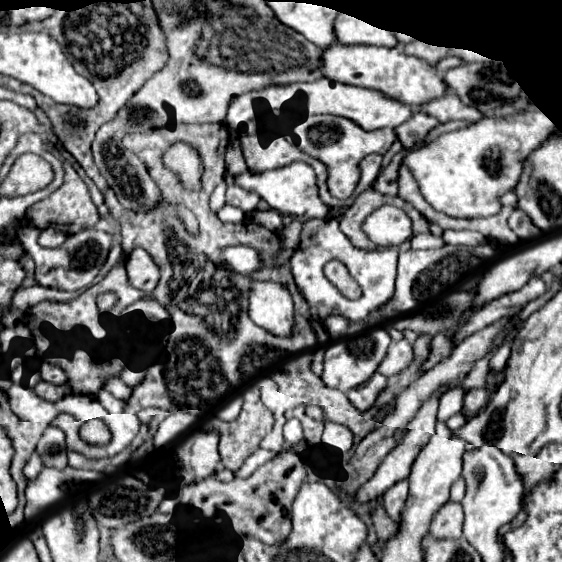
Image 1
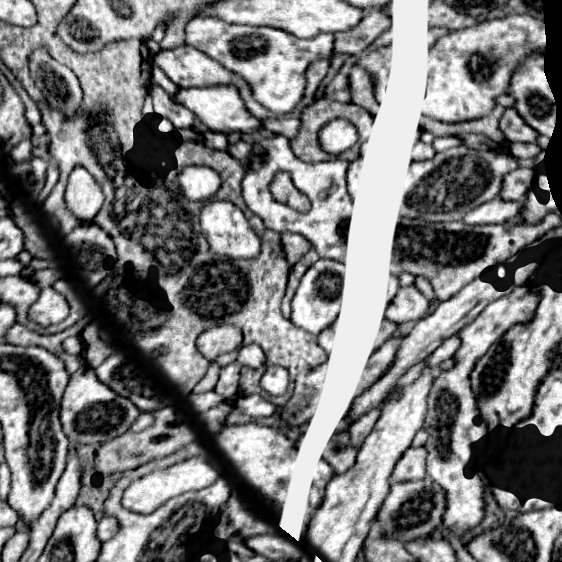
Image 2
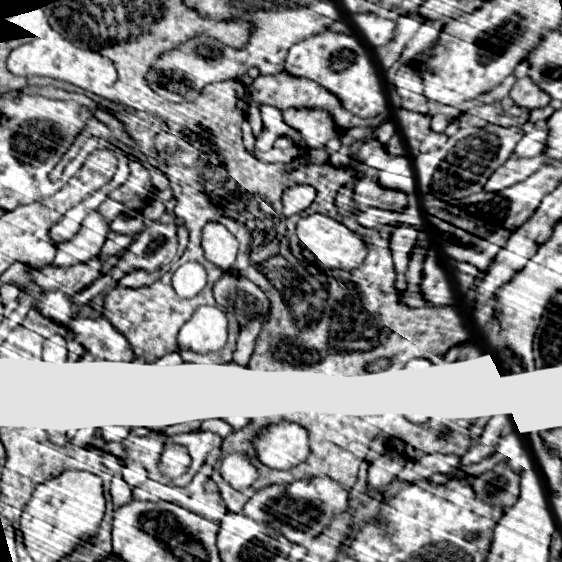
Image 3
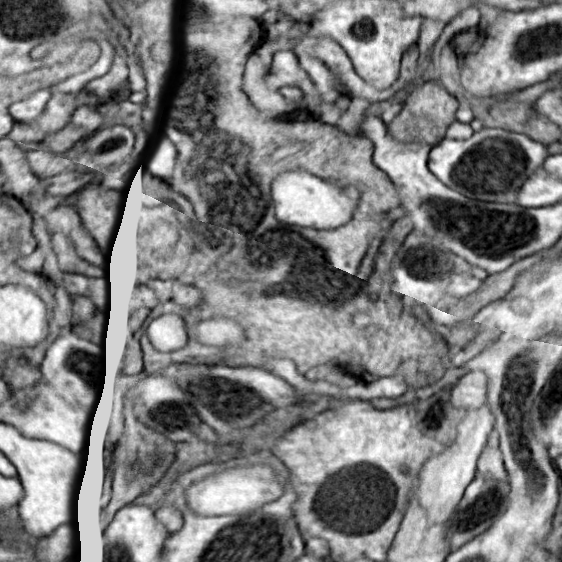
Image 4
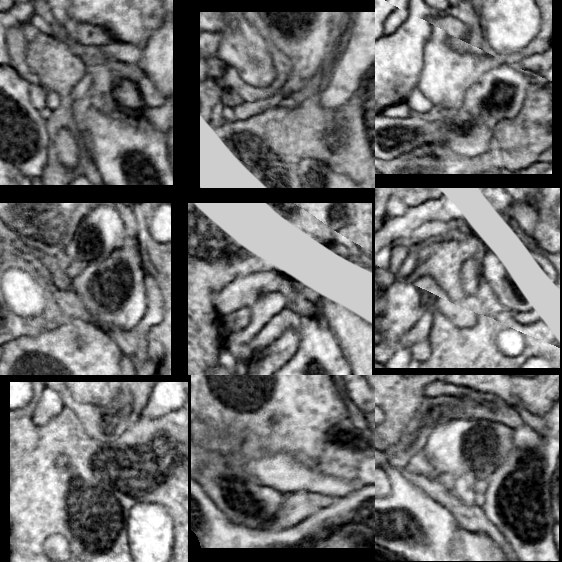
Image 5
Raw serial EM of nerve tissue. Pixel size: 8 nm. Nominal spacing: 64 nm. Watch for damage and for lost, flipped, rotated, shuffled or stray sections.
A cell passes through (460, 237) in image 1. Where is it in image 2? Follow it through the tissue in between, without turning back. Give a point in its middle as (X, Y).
(442, 144)

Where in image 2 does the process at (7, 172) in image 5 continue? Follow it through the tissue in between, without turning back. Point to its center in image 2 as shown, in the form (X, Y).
(499, 212)

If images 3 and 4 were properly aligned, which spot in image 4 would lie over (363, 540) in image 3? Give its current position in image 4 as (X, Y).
(291, 439)

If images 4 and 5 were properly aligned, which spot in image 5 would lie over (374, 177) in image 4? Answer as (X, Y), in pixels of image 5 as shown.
(554, 386)

